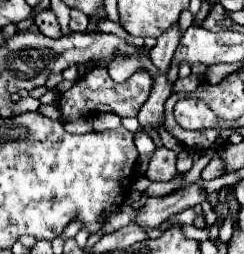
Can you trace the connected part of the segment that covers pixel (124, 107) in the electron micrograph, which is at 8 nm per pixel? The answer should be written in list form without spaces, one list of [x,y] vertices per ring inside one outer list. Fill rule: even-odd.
[[[94,67],[92,71],[84,73],[62,97],[60,97],[60,111],[62,111],[62,123],[76,121],[80,117],[94,117],[96,113],[116,113],[118,117],[136,117],[144,101],[148,99],[148,93],[154,85],[154,79],[148,71],[136,71],[130,79],[124,83],[116,83],[110,79],[108,71],[104,67]]]

